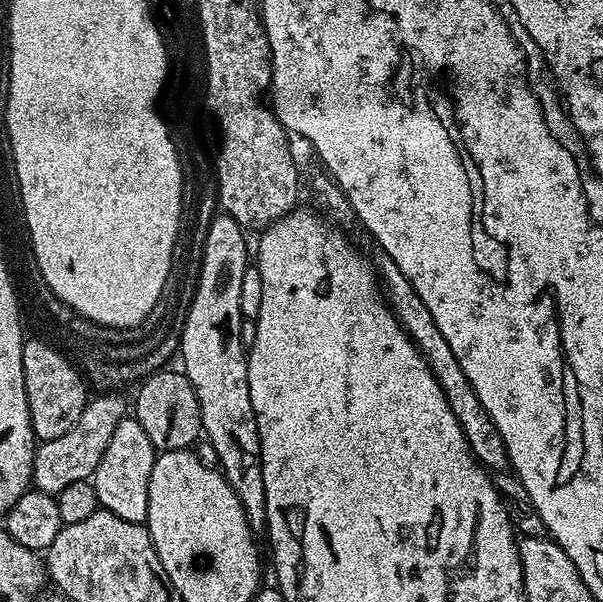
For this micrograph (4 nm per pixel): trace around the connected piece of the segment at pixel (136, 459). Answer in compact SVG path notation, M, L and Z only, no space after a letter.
M135 416L123 418L114 428L114 432L108 436L106 452L90 479L93 488L96 489L100 506L122 520L147 523L150 472L154 472L157 453L154 444L150 444L150 436L142 432L142 424L138 424Z

